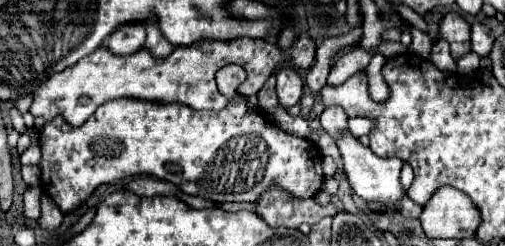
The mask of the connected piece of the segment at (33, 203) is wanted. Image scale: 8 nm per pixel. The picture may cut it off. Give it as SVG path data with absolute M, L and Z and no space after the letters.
M32 186L24 194L24 216L30 218L32 222L40 220L40 186Z

